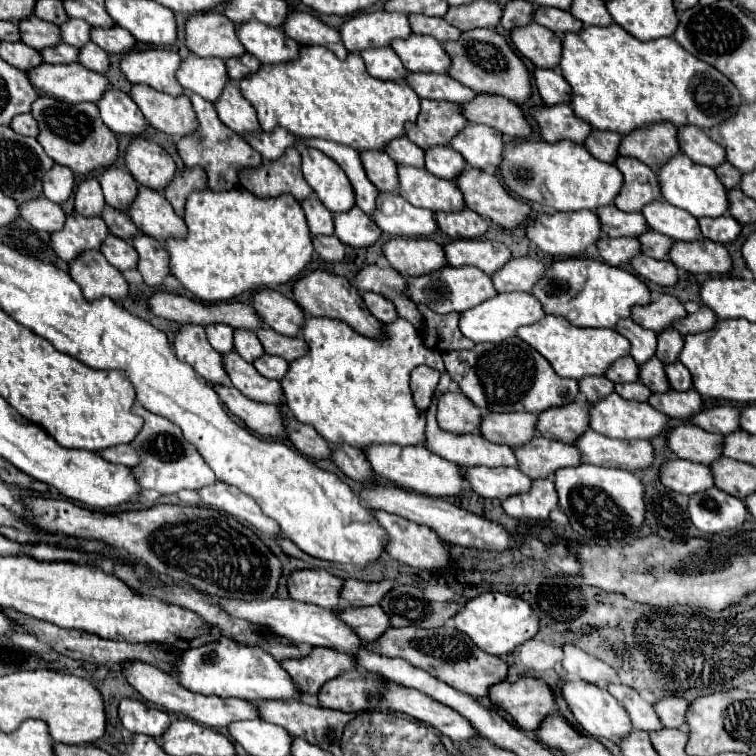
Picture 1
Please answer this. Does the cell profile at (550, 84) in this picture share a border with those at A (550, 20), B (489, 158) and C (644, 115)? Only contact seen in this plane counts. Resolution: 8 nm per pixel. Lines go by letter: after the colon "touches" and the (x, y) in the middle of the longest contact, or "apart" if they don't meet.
A: apart
B: apart
C: touches (568, 83)

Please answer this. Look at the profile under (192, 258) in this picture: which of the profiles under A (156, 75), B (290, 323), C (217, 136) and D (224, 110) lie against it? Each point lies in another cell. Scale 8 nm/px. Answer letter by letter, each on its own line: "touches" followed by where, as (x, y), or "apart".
A: apart
B: touches (264, 289)
C: touches (222, 190)
D: apart

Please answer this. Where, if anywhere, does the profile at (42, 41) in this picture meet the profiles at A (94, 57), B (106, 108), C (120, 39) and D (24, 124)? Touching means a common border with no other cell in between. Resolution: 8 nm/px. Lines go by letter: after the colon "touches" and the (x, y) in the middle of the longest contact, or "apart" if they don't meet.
A: apart
B: apart
C: apart
D: apart

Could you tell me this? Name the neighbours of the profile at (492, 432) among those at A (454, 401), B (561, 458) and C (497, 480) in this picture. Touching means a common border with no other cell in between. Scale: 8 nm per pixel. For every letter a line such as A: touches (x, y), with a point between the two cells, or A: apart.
A: touches (480, 424)
B: touches (527, 442)
C: apart

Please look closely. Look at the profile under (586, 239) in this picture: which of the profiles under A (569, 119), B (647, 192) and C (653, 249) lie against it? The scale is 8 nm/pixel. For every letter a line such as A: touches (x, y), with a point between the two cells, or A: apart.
A: apart
B: apart
C: apart

